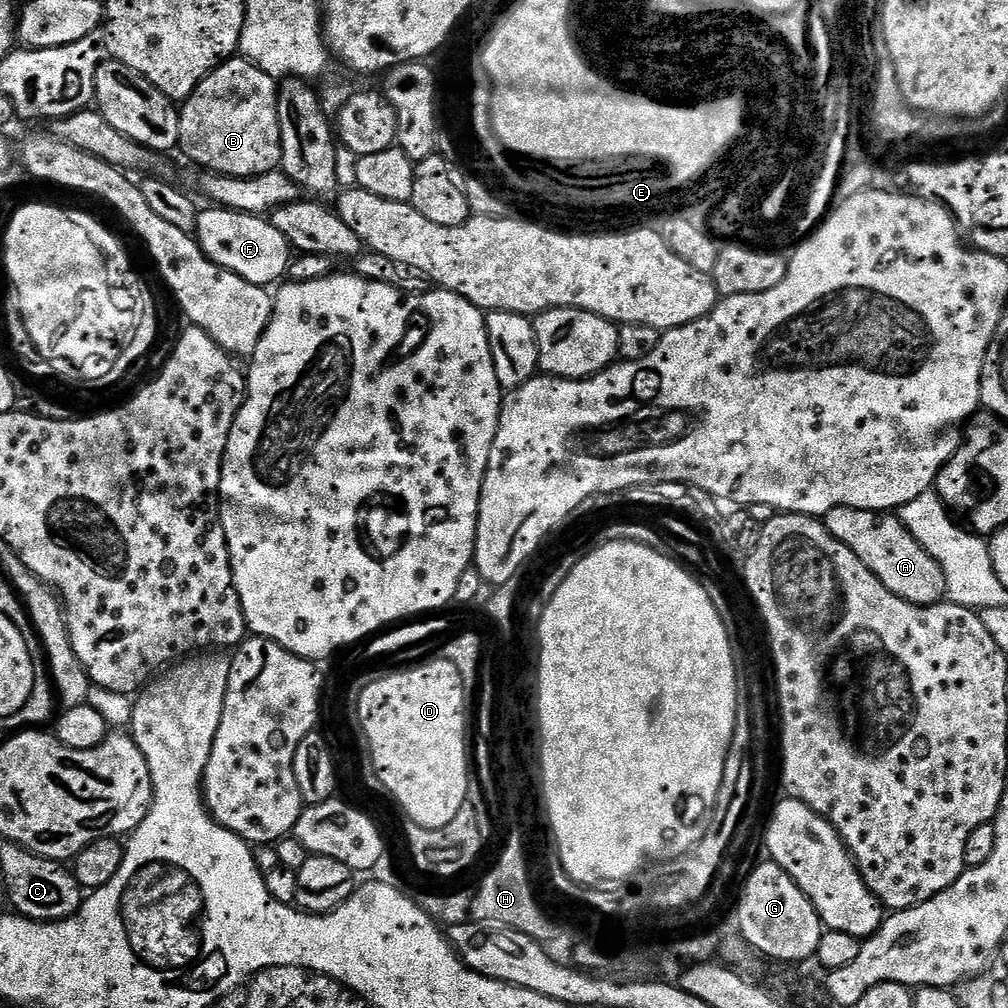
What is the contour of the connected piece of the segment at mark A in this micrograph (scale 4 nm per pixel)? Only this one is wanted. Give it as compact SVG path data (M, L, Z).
M835 508L830 510L826 517L828 532L842 546L849 548L898 598L902 598L911 604L939 604L947 597L946 578L942 574L942 566L914 542L910 530L902 526L899 515L892 512L871 512L861 508Z

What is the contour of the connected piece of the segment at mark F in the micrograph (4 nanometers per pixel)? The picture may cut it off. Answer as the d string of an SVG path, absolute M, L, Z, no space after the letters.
M208 206L205 212L203 209L196 213L194 235L206 259L246 278L246 282L272 286L285 279L290 263L290 245L282 233L274 230L271 219Z

